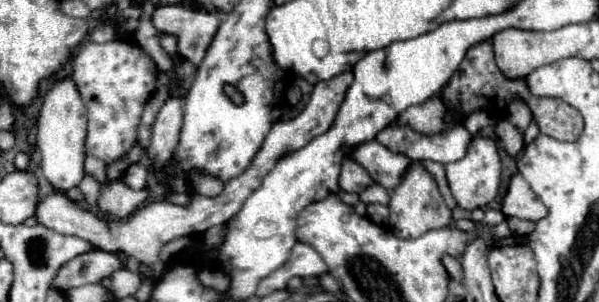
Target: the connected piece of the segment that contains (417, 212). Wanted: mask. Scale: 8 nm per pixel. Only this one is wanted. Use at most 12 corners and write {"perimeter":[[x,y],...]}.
{"perimeter":[[411,163],[391,195],[391,231],[417,239],[451,225],[435,181]]}

